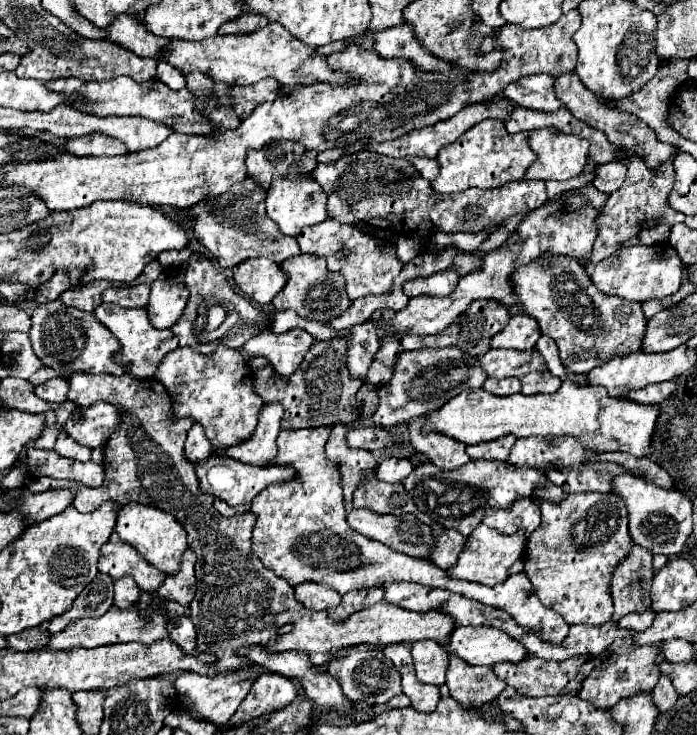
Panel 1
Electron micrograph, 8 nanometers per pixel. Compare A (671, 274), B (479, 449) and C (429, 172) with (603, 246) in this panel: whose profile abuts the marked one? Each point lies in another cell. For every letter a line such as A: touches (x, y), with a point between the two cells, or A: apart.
A: touches (602, 258)
B: apart
C: apart

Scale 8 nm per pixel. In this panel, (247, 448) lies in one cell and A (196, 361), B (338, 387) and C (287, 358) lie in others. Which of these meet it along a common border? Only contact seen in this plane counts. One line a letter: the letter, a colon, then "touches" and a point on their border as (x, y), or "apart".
A: touches (246, 438)
B: touches (282, 409)
C: apart

